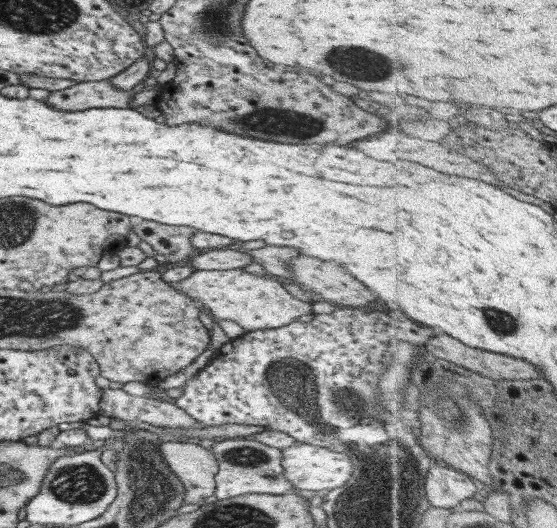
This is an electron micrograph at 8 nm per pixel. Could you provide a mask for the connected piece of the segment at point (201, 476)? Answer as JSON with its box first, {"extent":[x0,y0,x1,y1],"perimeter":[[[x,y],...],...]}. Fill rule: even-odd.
{"extent":[157,442,218,507],"perimeter":[[[162,442],[157,450],[183,485],[183,505],[197,507],[213,495],[218,463],[212,453],[188,442]]]}

